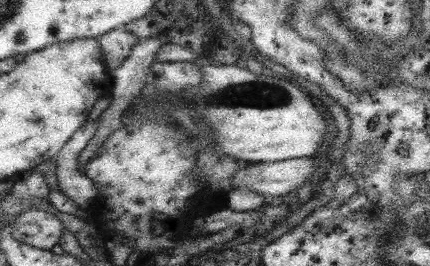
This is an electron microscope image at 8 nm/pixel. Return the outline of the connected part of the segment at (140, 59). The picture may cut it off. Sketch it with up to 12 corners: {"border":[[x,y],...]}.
{"border":[[140,39],[118,67],[108,70],[112,100],[80,152],[83,166],[102,142],[125,125],[120,114],[145,85],[163,44]]}

